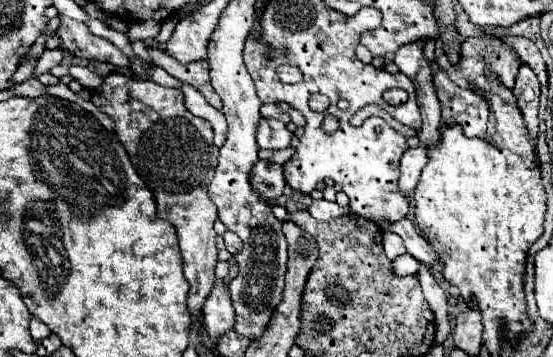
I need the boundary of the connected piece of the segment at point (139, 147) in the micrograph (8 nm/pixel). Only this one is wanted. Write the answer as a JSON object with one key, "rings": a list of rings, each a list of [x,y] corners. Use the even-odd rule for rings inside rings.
{"rings":[[[113,73],[91,93],[91,101],[114,123],[114,133],[130,155],[138,175],[144,179],[156,201],[156,215],[174,225],[184,259],[184,277],[190,283],[188,309],[196,317],[212,291],[214,267],[218,261],[214,221],[216,205],[208,197],[208,183],[218,165],[218,147],[212,143],[208,121],[188,113],[178,89],[160,87],[154,81],[134,81]]]}

